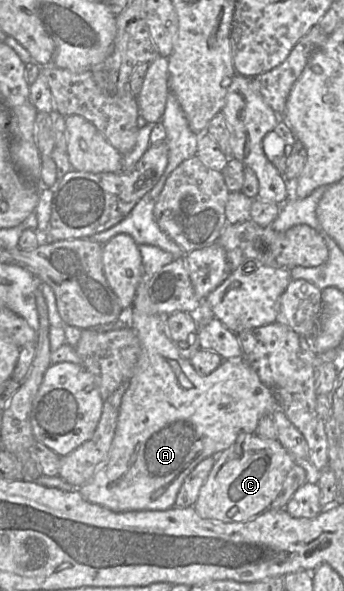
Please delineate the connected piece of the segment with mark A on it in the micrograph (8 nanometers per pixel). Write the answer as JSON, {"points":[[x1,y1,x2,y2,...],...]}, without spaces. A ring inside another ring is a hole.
{"points":[[134,305,127,311,127,315,128,325,134,329,140,340,141,354,122,396,108,456,90,481,74,489,78,489,86,501,114,512,167,510,175,506,182,483,202,460,208,457,216,459,222,451,235,444,241,433,256,434,260,418,272,415,278,409,278,402,273,391,261,382,257,372,244,357,223,360,211,374,201,376,190,361,178,353,169,338,162,315,146,314],[171,361,178,363,192,383,191,388,185,389,179,384]]}

